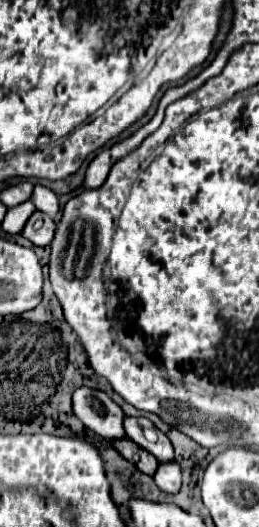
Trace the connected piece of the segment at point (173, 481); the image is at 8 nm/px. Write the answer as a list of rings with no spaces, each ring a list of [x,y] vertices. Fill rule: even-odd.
[[[168,462],[168,464],[160,464],[158,472],[154,474],[154,482],[158,484],[158,488],[166,494],[174,494],[178,492],[178,488],[182,486],[182,472],[180,466],[176,462]]]

